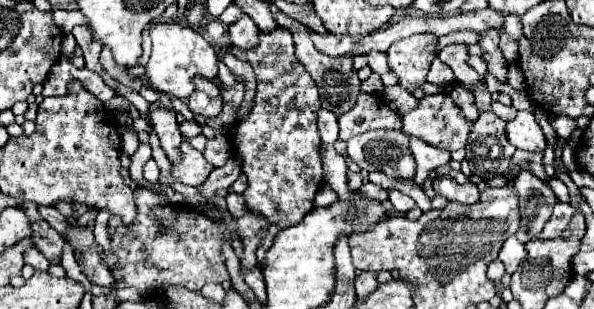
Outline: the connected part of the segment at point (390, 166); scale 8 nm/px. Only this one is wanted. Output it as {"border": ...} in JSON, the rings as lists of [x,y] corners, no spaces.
{"border":[[[370,131],[346,141],[346,155],[364,171],[382,171],[388,177],[414,177],[414,157],[408,149],[408,135],[402,131]]]}

